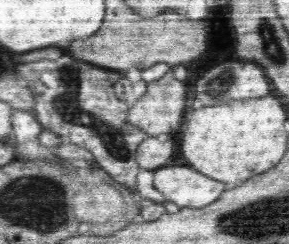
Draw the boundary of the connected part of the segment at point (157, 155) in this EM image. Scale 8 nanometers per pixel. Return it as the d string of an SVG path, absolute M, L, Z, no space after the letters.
M169 134L148 135L140 142L137 150L137 161L141 168L154 171L164 166L174 152L174 142Z

